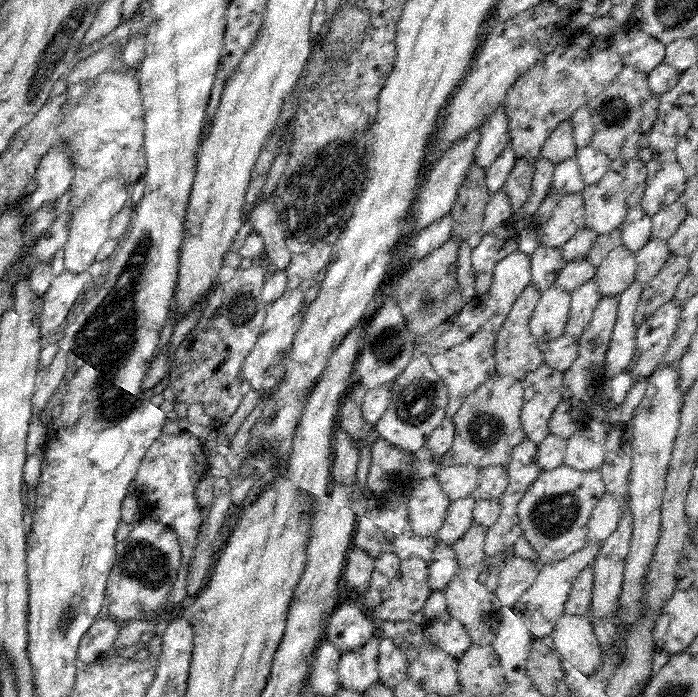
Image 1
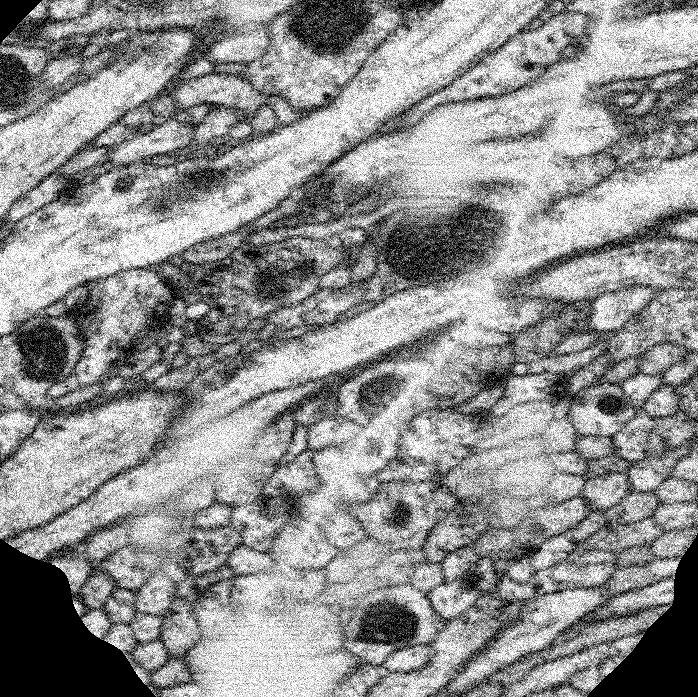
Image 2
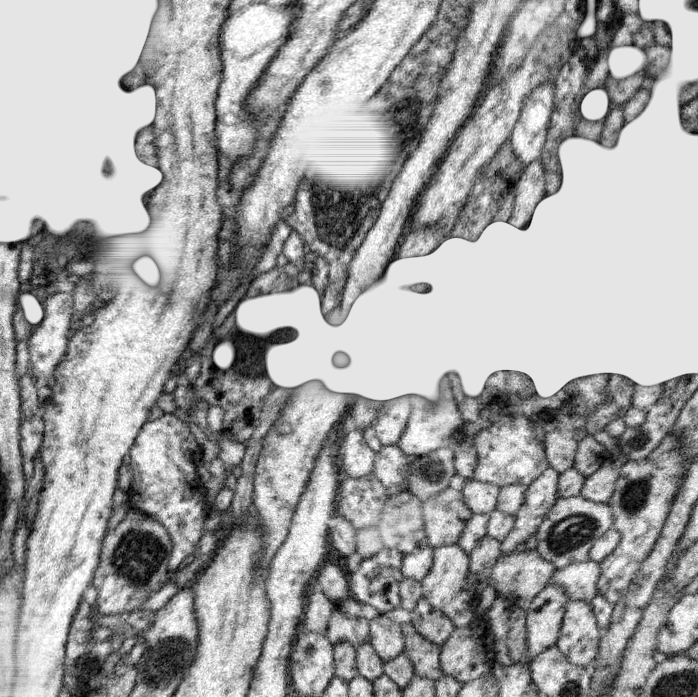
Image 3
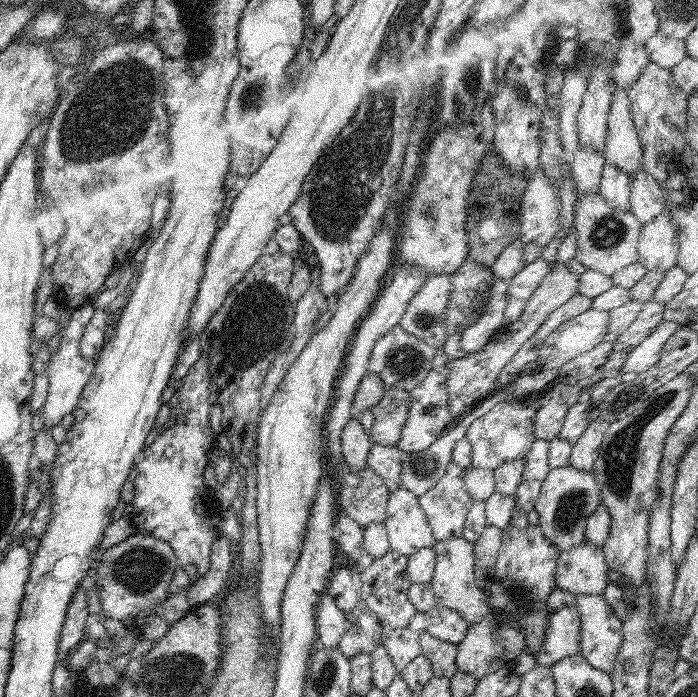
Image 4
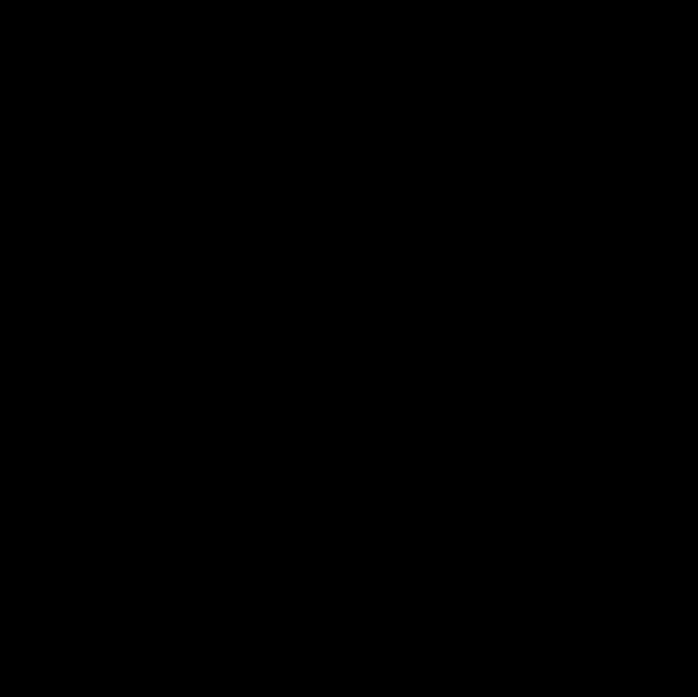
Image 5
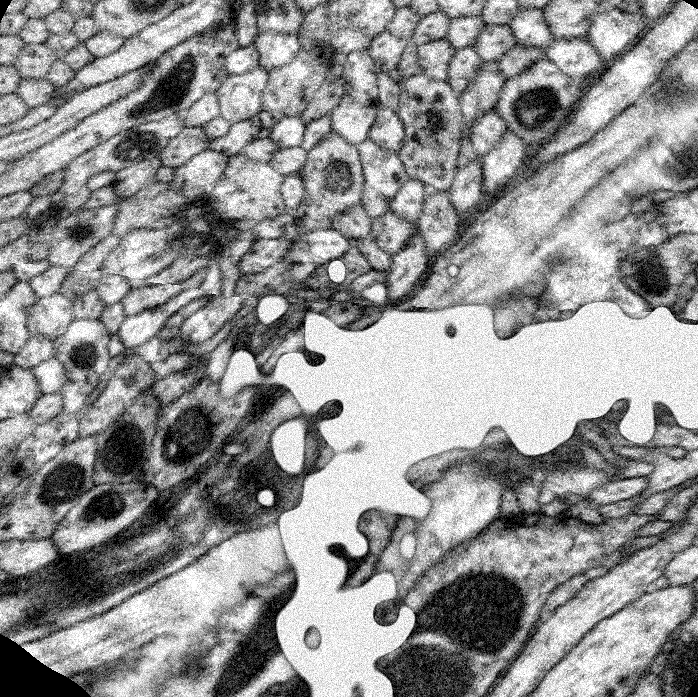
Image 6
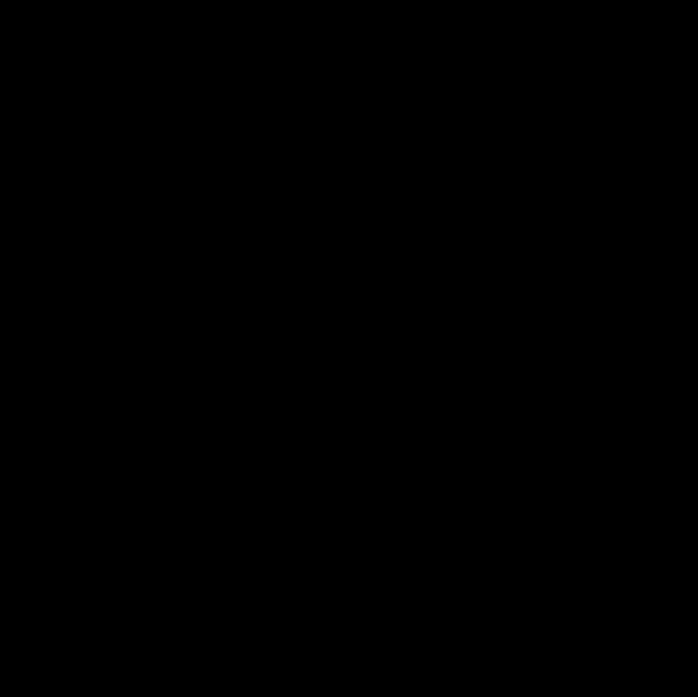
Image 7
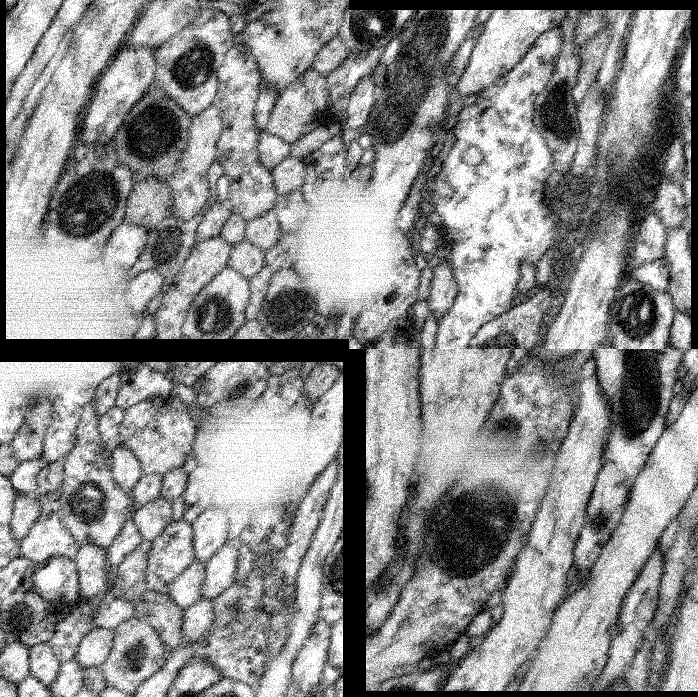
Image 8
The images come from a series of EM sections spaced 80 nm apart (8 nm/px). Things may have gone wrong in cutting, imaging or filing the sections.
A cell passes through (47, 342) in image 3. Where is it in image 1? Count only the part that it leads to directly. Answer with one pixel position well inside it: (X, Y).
(64, 291)

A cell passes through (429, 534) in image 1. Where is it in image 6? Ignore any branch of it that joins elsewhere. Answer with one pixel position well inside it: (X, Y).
(334, 172)

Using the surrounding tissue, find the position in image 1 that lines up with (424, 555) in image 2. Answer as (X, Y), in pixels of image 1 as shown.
(535, 441)

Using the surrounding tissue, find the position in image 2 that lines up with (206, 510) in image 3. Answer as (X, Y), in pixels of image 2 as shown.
(121, 375)

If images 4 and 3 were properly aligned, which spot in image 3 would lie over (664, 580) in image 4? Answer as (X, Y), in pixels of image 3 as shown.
(652, 585)

